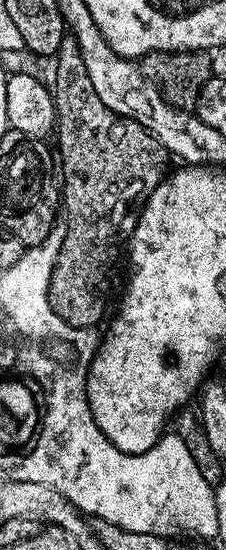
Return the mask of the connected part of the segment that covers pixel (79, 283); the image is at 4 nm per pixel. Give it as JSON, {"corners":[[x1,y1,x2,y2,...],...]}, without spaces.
{"corners":[[71,36,61,41,55,55,57,75,51,81,53,104,57,108,55,139,61,153,59,162,59,182,63,187,63,217,65,235,63,248,55,260,49,285,49,303,54,312,67,324,82,328,93,328,105,314,109,306,109,277,117,266,117,257,122,257,127,243,133,236,137,217,145,207,149,194,166,177,165,158,167,151,155,136,143,129,135,120,119,116,99,100,91,85,91,76,83,65,83,56]]}

